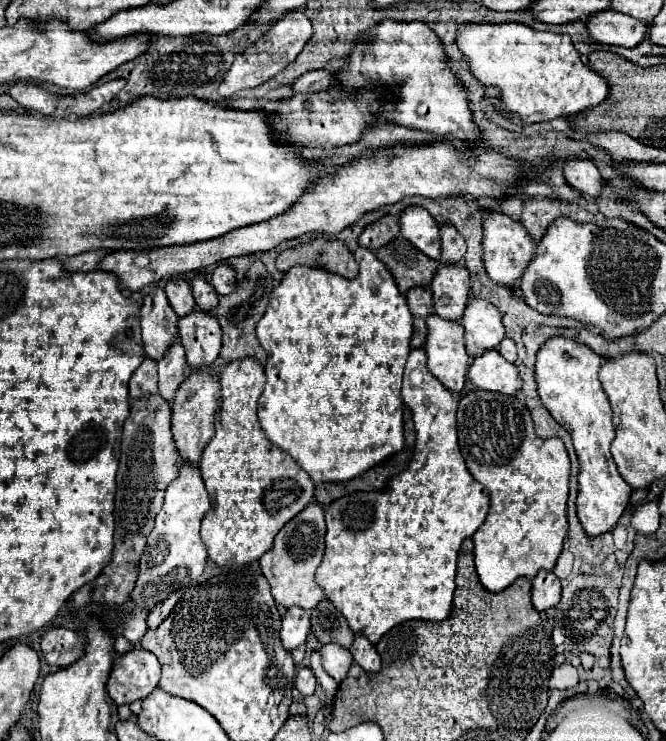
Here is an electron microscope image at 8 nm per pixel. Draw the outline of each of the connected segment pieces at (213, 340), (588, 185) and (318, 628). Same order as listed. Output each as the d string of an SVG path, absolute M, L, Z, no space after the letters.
M200 308L192 310L188 316L178 318L178 330L190 368L212 364L218 358L222 328L212 312L204 312Z
M570 156L564 160L564 178L580 194L598 198L602 194L602 176L590 158Z
M322 600L310 614L310 622L312 622L312 630L316 634L316 638L322 644L328 642L336 642L342 648L350 648L352 646L352 638L354 632L348 628L346 620L342 618L342 614L338 614L338 610L328 602Z

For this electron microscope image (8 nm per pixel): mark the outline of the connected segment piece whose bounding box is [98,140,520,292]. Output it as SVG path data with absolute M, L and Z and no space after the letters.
M432 142L420 146L396 146L392 150L392 158L382 152L374 156L362 156L356 164L348 164L334 172L326 182L318 182L312 190L308 190L296 204L294 210L282 214L278 218L270 218L266 222L258 222L254 226L242 226L238 230L230 230L222 238L212 238L210 242L194 242L194 246L164 246L150 250L114 250L108 252L98 270L112 272L120 280L120 284L138 292L144 286L160 282L162 278L182 276L186 272L204 270L210 264L222 262L232 256L244 256L252 252L274 250L278 244L290 238L298 238L308 232L320 234L338 234L346 226L352 226L362 214L374 210L378 206L396 204L408 196L450 196L450 194L470 194L474 198L490 196L498 198L508 194L508 188L520 176L520 162L502 154L474 154L474 152L454 152L450 142Z

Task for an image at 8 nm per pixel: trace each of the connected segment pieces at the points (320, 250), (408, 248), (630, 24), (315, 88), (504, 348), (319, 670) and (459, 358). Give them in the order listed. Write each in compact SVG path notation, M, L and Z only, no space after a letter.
M312 240L308 244L284 250L276 258L276 266L280 272L288 272L296 264L324 268L344 278L358 276L358 264L354 256L340 240Z
M394 238L376 252L376 258L392 272L398 288L406 294L414 286L430 286L440 262L428 258L404 238Z
M602 10L586 20L586 30L590 38L598 44L614 44L624 48L634 48L644 40L648 20L636 20L614 10Z
M312 70L306 72L298 82L294 82L294 92L320 92L328 90L330 84L336 80L336 74L330 70Z
M504 338L504 340L500 342L498 350L500 350L500 354L502 354L508 362L516 362L516 344L514 344L512 338Z
M312 654L310 668L312 668L312 672L314 672L316 680L318 680L318 686L322 688L322 692L324 692L324 696L326 696L326 702L330 704L330 702L334 700L334 694L336 694L338 682L336 682L332 676L328 676L328 674L326 674L326 670L324 670L324 668L322 668L322 664L320 664L320 656L318 656L318 654Z
M430 314L426 320L426 354L428 370L450 390L460 392L468 370L468 354L464 348L464 330L456 320L444 320Z

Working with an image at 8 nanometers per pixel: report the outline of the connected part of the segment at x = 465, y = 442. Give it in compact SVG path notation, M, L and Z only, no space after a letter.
M472 390L458 402L458 444L470 474L490 492L488 516L472 536L474 562L482 586L490 592L502 592L520 576L534 578L542 568L552 570L568 534L566 500L570 486L570 458L564 442L560 438L538 438L530 410L516 396Z

